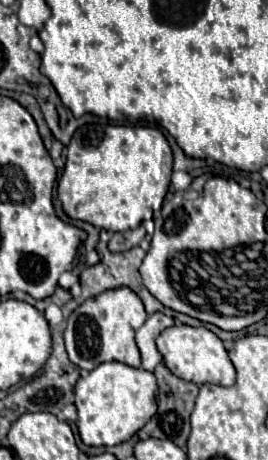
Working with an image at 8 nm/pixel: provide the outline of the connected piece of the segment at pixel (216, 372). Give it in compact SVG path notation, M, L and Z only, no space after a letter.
M174 325L170 329L164 329L158 335L156 345L164 359L164 365L184 381L192 381L196 385L212 383L212 385L224 385L224 387L230 387L236 381L236 371L232 367L232 361L228 359L224 343L206 327Z

